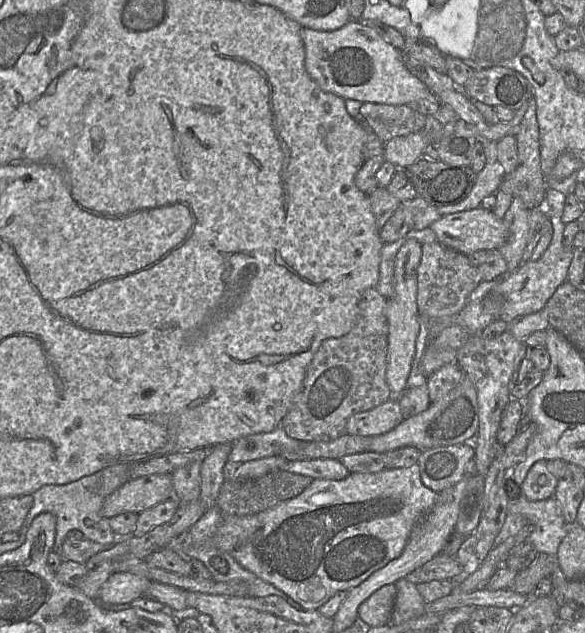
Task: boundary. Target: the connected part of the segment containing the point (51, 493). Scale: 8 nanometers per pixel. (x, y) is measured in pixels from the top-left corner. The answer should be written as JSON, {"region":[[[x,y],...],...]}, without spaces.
{"region":[[[122,463],[104,468],[92,475],[64,485],[44,485],[34,492],[33,505],[19,530],[19,537],[22,538],[30,527],[33,519],[44,512],[53,514],[56,517],[56,536],[53,551],[61,552],[63,542],[70,530],[81,531],[86,539],[100,543],[108,548],[114,545],[118,536],[110,527],[110,520],[101,513],[105,498],[129,481],[131,463]]]}

